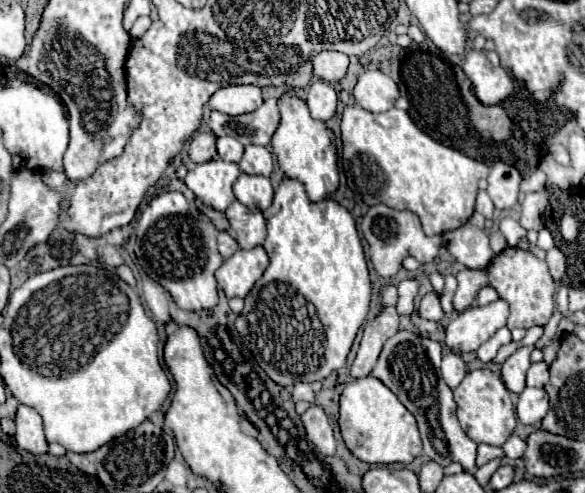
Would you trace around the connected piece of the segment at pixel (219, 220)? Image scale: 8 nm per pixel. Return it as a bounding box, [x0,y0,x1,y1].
[196,200,228,230]

